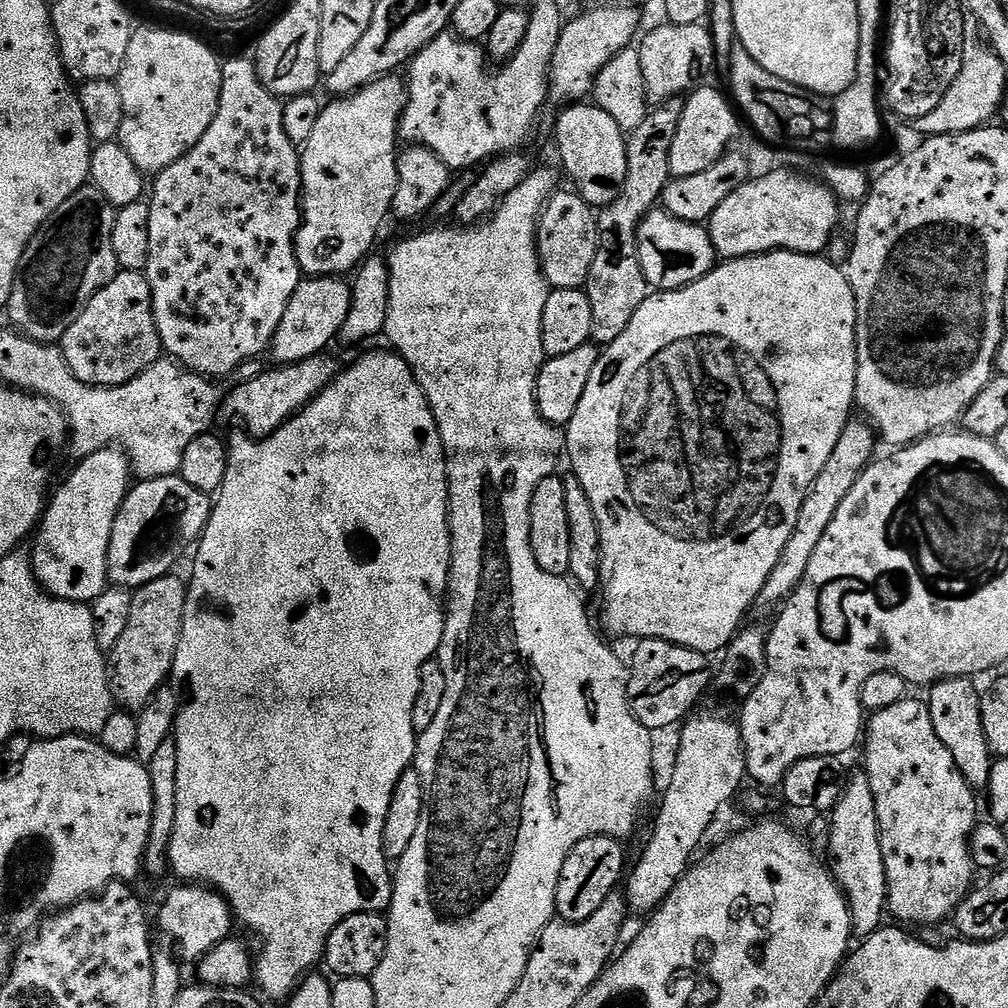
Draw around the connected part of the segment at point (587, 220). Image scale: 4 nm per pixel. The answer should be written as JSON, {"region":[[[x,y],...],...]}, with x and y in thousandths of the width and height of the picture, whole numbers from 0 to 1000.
{"region":[[[553,188],[544,197],[544,202],[532,223],[532,247],[536,253],[536,267],[545,287],[579,286],[585,276],[585,263],[593,252],[593,214],[586,202],[575,195],[574,190]]]}

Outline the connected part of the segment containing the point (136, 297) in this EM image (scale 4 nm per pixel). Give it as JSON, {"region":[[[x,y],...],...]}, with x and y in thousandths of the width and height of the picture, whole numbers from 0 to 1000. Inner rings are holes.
{"region":[[[116,269],[107,283],[92,292],[73,323],[58,338],[58,344],[73,375],[93,385],[121,383],[160,356],[159,332],[151,311],[146,273]]]}

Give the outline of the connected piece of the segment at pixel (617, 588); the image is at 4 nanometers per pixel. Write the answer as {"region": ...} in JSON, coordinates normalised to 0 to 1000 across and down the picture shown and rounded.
{"region":[[[757,250],[755,254],[737,254],[731,258],[719,258],[711,261],[706,269],[701,270],[692,280],[682,282],[668,290],[651,290],[644,292],[633,304],[633,312],[625,315],[625,323],[609,335],[609,339],[596,348],[593,359],[585,371],[585,379],[581,379],[581,388],[577,390],[577,399],[573,399],[573,407],[569,407],[569,415],[562,423],[562,456],[567,459],[566,471],[577,478],[577,486],[581,486],[581,494],[585,494],[585,502],[589,502],[589,514],[593,514],[593,526],[597,534],[597,562],[595,563],[595,583],[599,587],[599,619],[611,631],[628,631],[628,636],[660,635],[673,641],[681,641],[689,647],[699,649],[717,648],[722,638],[730,632],[739,618],[738,610],[750,598],[756,581],[760,581],[760,573],[764,573],[764,565],[772,562],[772,554],[776,554],[776,546],[780,546],[780,538],[784,538],[784,530],[788,530],[788,522],[792,518],[792,509],[796,507],[796,498],[800,498],[800,490],[805,488],[815,462],[827,450],[827,442],[831,442],[831,435],[835,435],[835,427],[846,416],[849,399],[849,301],[847,288],[843,284],[838,267],[828,266],[813,252],[801,254],[795,250]]]}

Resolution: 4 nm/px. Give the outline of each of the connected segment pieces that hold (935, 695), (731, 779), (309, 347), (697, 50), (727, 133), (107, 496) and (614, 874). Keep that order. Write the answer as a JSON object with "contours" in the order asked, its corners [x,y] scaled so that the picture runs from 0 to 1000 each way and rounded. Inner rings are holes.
{"contours":[[[[955,671],[945,675],[931,675],[920,684],[919,697],[923,704],[923,716],[927,716],[927,725],[931,727],[935,740],[938,740],[938,744],[942,744],[942,749],[946,751],[946,760],[950,760],[954,772],[958,772],[965,784],[976,784],[982,776],[986,751],[978,736],[978,724],[974,724],[974,687],[964,679],[967,678]]],[[[689,710],[674,723],[675,743],[671,746],[671,759],[663,774],[663,783],[659,786],[647,830],[635,854],[628,861],[626,858],[621,869],[621,896],[628,906],[646,907],[659,896],[665,883],[669,883],[671,876],[688,856],[696,827],[703,822],[708,810],[719,799],[727,797],[726,789],[740,774],[738,737],[734,731],[733,717],[726,715],[725,718],[718,710]]],[[[315,274],[299,277],[296,288],[292,288],[292,296],[284,304],[284,312],[280,312],[280,319],[276,319],[276,327],[268,342],[268,353],[275,362],[295,361],[309,353],[318,352],[328,337],[332,338],[339,327],[339,319],[343,319],[343,312],[347,308],[349,287],[344,277],[336,274]]],[[[659,22],[657,24],[656,28],[651,28],[648,32],[640,31],[639,41],[637,36],[633,44],[640,89],[651,101],[670,99],[686,92],[697,80],[694,78],[710,63],[706,33],[697,23],[671,25]]],[[[691,86],[679,99],[677,117],[673,121],[673,133],[669,133],[669,145],[665,145],[665,169],[668,176],[692,173],[708,165],[708,161],[715,159],[718,152],[727,146],[731,112],[719,92],[718,96],[712,88],[698,86]]],[[[110,443],[84,452],[78,459],[67,477],[51,489],[31,537],[30,551],[36,578],[49,591],[87,597],[101,589],[108,578],[109,530],[113,514],[127,493],[129,457],[122,447]]],[[[586,829],[577,835],[573,835],[573,839],[569,839],[569,843],[565,843],[565,847],[562,851],[562,855],[558,859],[558,867],[554,871],[554,883],[552,884],[552,909],[562,915],[581,915],[581,911],[585,911],[585,907],[589,907],[589,903],[593,903],[601,895],[601,891],[605,891],[605,887],[612,884],[614,875],[621,865],[621,857],[619,861],[619,840],[616,834],[610,833],[607,829]]]]}

